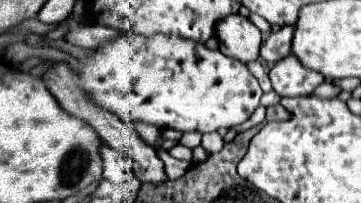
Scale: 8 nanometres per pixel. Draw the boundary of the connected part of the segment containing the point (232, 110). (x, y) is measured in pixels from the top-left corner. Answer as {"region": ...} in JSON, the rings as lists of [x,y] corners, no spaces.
{"region":[[[125,32],[119,40],[97,48],[91,58],[81,62],[81,80],[87,96],[105,110],[115,112],[129,126],[133,126],[135,122],[149,122],[159,128],[169,126],[183,132],[199,130],[203,134],[219,128],[231,128],[243,124],[255,112],[263,94],[257,78],[247,70],[243,62],[229,58],[219,50],[209,50],[205,44],[183,40],[179,36],[153,34],[147,38],[141,34]]]}

